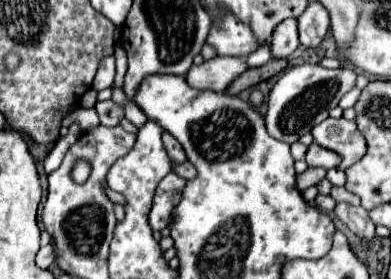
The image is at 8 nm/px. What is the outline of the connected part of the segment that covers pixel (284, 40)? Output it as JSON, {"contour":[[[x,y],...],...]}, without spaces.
{"contour":[[[288,18],[288,20],[280,22],[272,34],[272,40],[270,40],[272,56],[274,58],[288,58],[292,52],[296,52],[298,46],[300,46],[300,42],[298,42],[296,18]]]}

